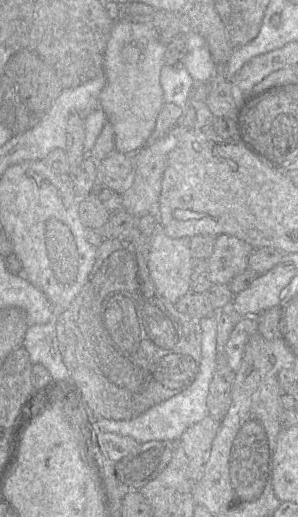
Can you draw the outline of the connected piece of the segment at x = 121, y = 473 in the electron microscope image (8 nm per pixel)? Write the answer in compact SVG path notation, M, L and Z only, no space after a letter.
M149 441L115 463L118 479L129 490L140 491L167 467L174 452L173 441Z

